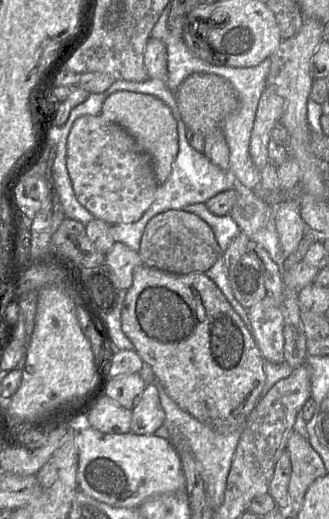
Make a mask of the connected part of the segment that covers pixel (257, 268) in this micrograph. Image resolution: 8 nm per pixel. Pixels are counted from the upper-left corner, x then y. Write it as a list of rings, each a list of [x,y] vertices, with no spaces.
[[[253,251],[246,252],[233,268],[229,268],[228,280],[236,300],[249,309],[267,294],[263,266]]]

